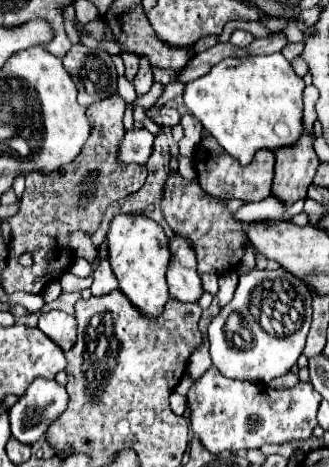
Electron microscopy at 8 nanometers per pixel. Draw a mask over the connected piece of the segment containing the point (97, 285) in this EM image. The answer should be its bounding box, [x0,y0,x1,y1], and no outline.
[90,256,118,296]

